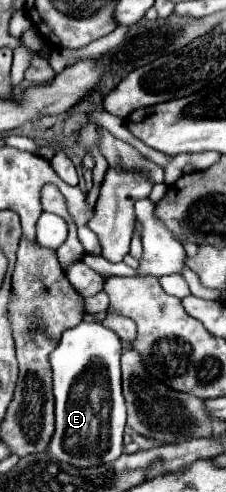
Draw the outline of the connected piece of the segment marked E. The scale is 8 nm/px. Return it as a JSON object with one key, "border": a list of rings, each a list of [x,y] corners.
{"border":[[[79,323],[63,333],[61,343],[51,351],[49,363],[53,369],[53,393],[55,393],[55,433],[49,441],[47,453],[61,463],[73,467],[95,467],[97,463],[113,463],[123,453],[123,429],[125,429],[125,399],[121,393],[121,339],[101,323]]]}

